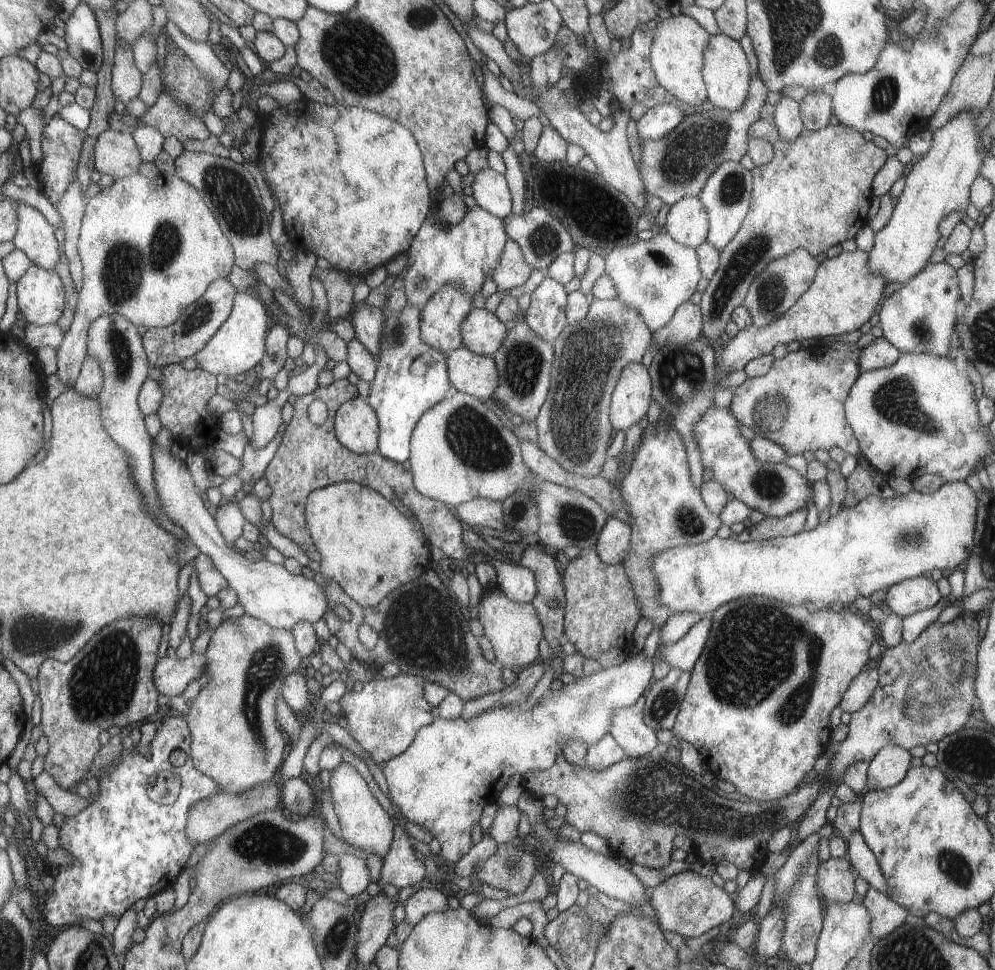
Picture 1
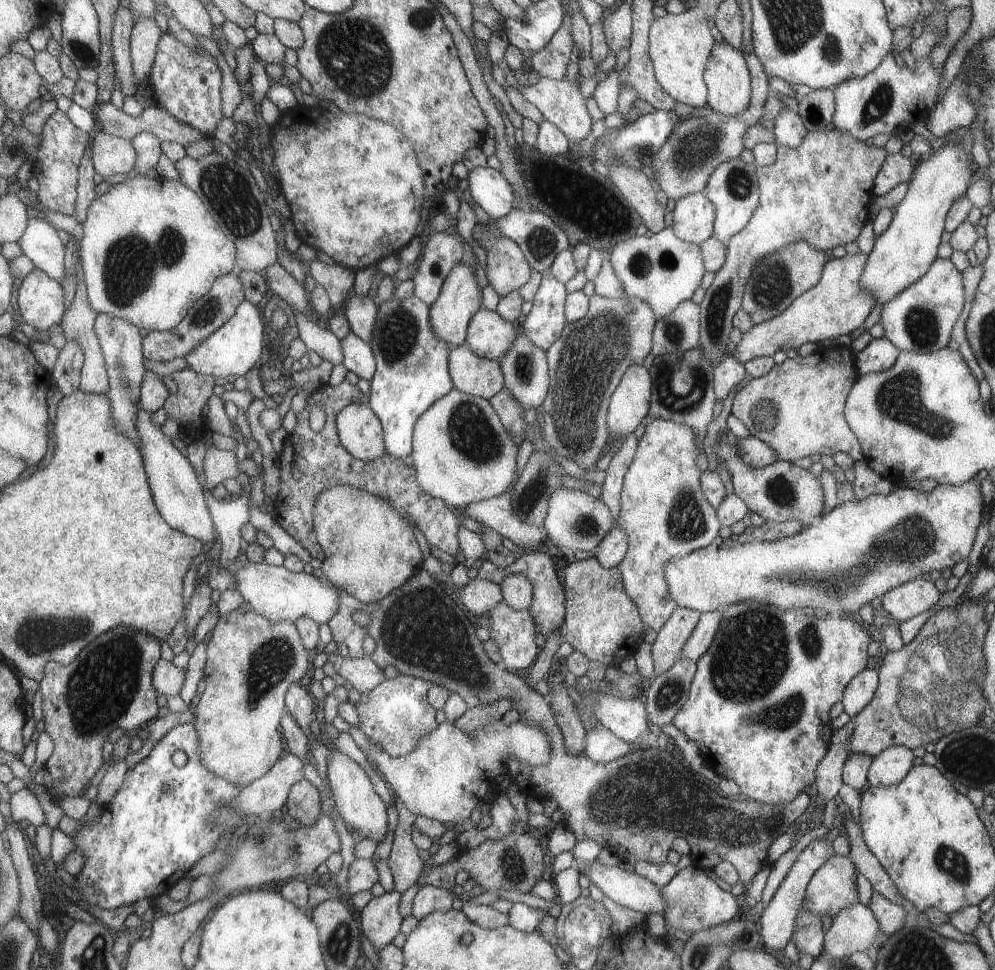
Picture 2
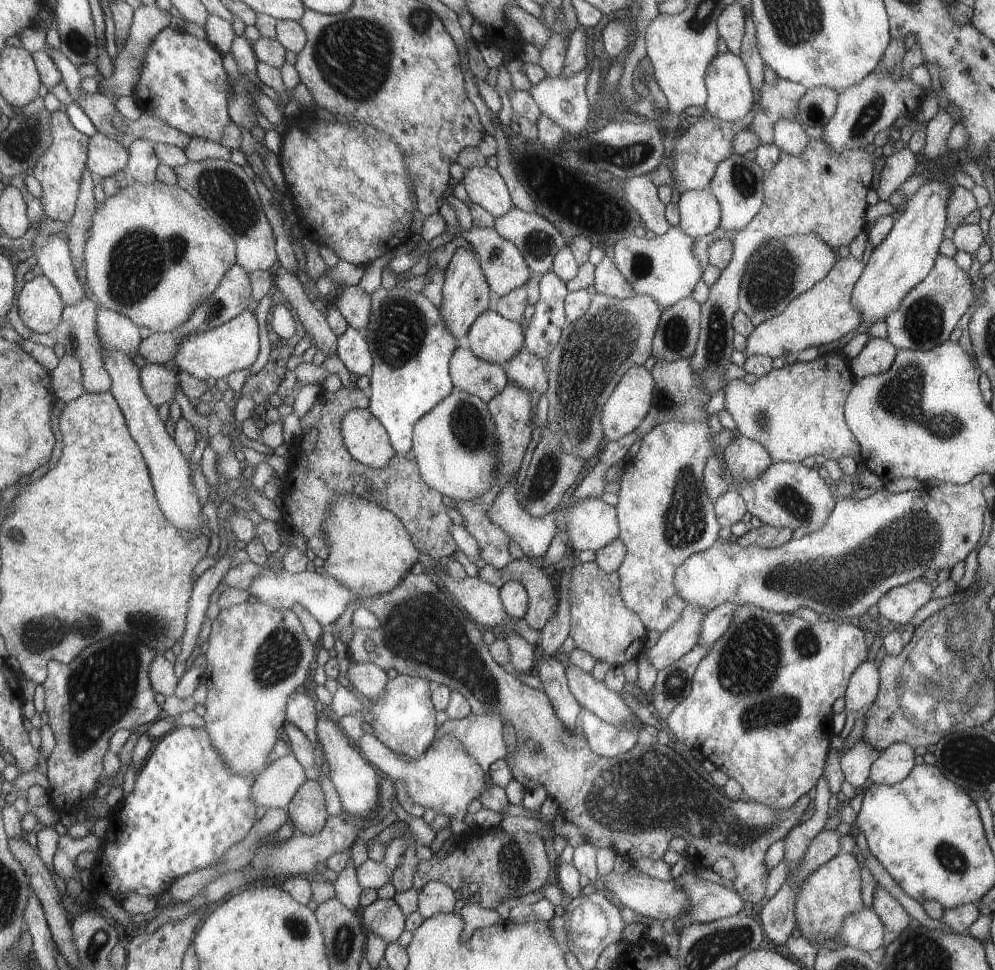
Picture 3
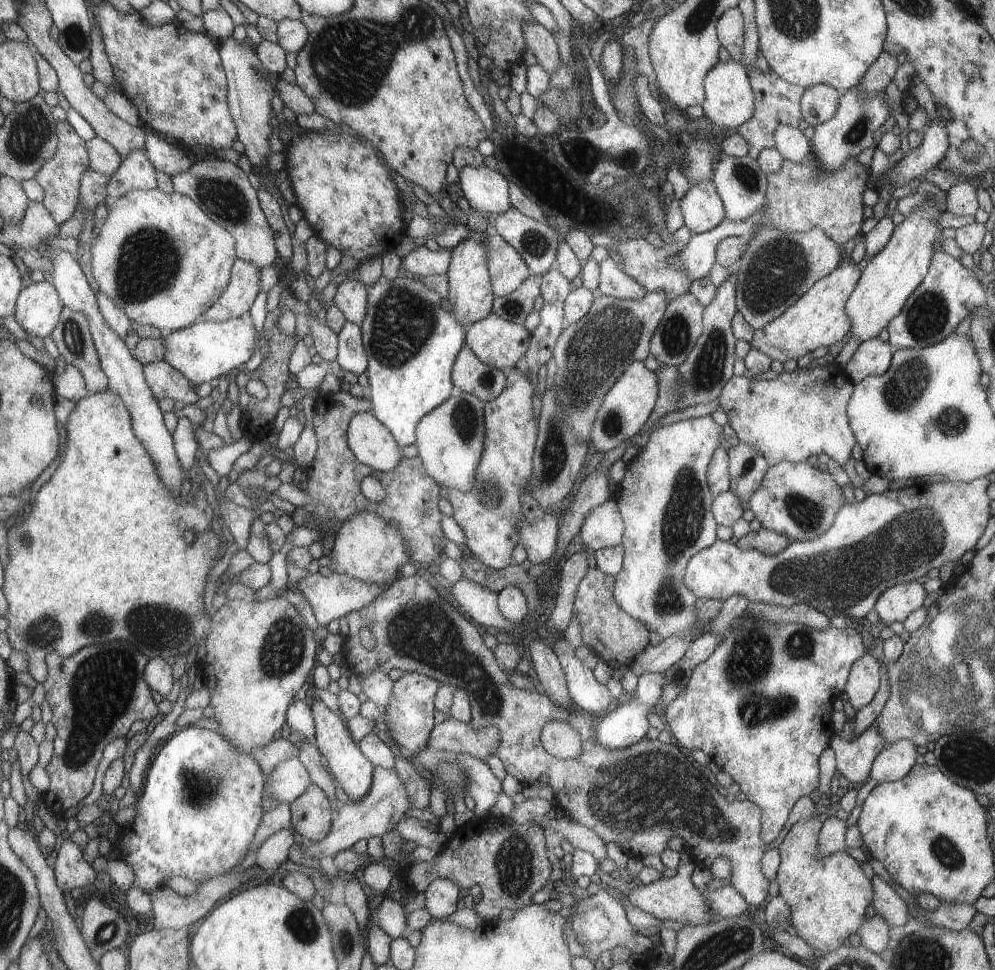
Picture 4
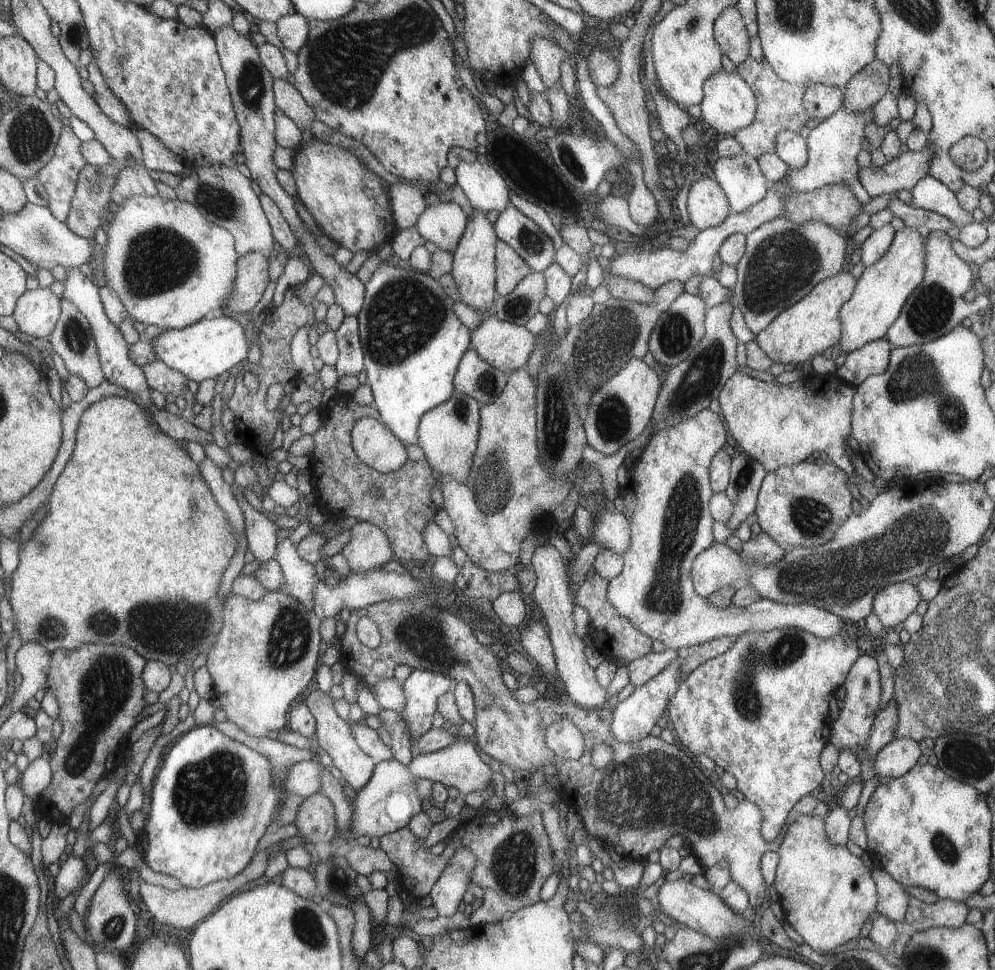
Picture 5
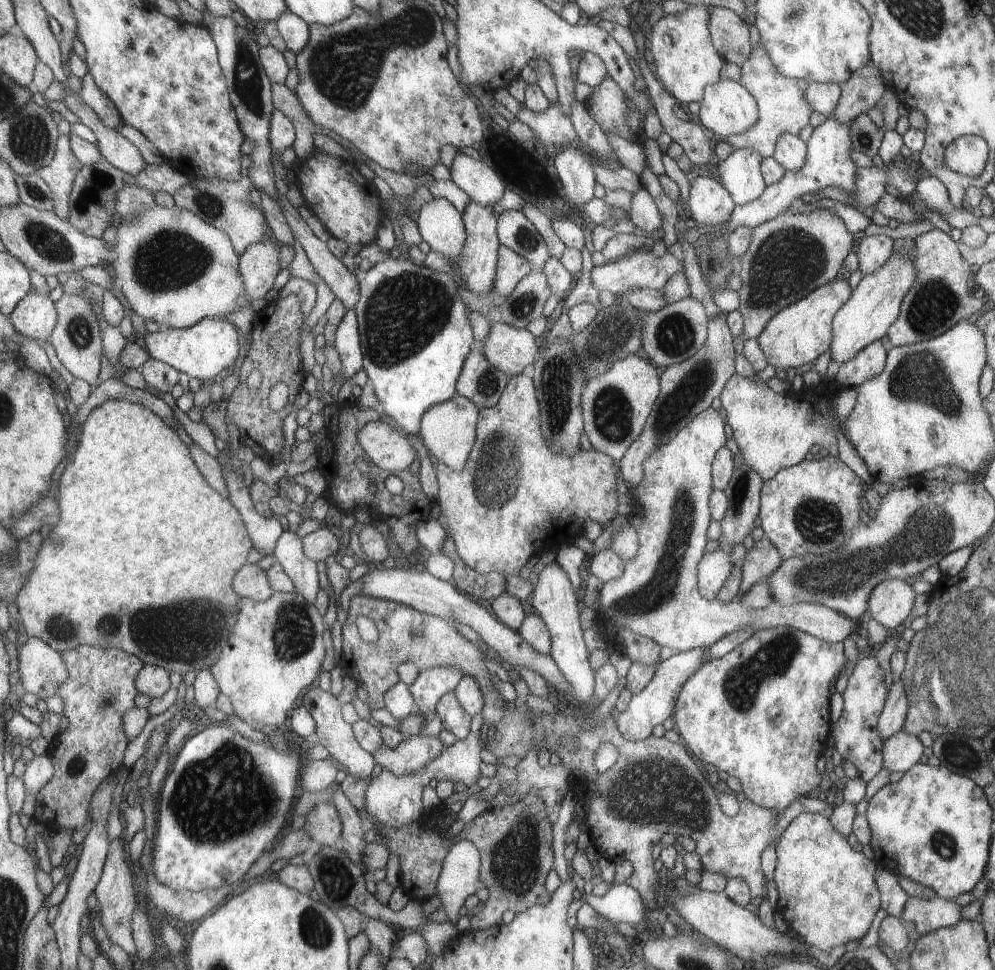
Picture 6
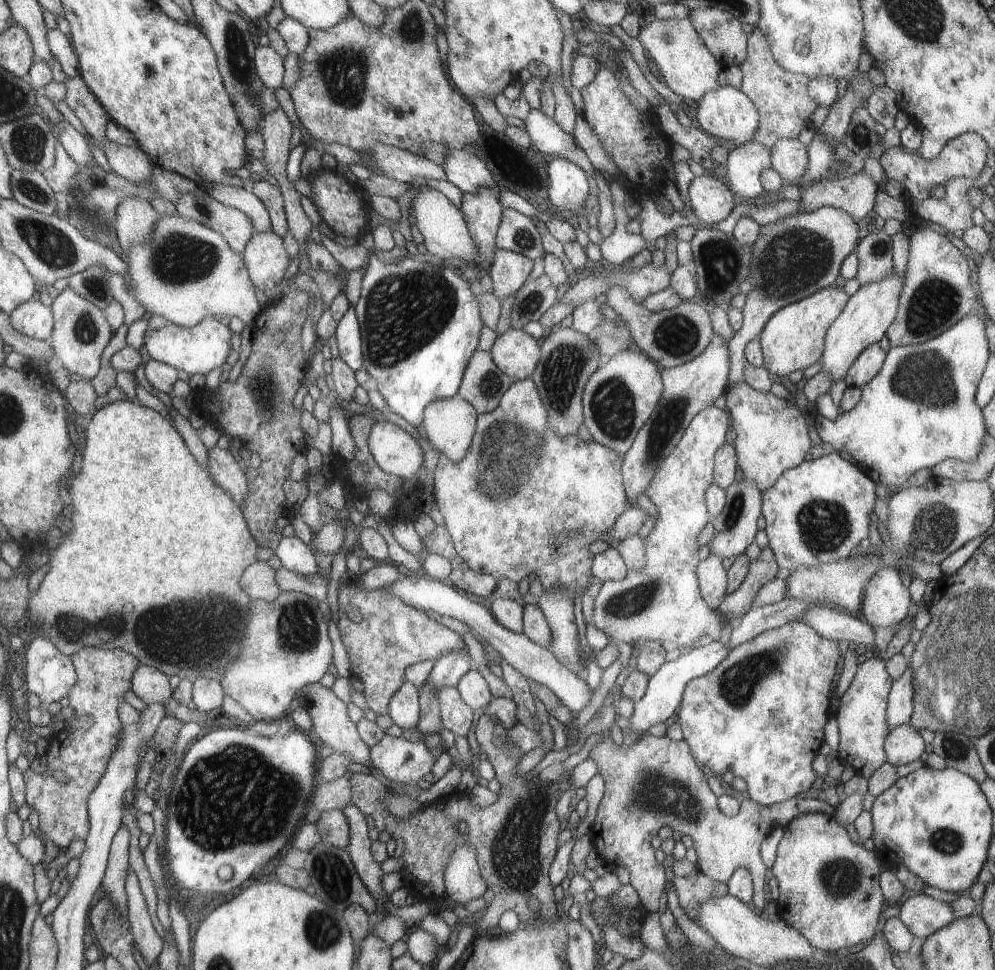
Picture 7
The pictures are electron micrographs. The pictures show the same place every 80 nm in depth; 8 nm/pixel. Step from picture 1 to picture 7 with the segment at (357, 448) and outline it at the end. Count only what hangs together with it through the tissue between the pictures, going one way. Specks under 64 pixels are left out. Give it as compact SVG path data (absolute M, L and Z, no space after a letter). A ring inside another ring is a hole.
M388 421L375 422L367 437L368 447L379 468L405 481L421 467L423 452L417 441Z

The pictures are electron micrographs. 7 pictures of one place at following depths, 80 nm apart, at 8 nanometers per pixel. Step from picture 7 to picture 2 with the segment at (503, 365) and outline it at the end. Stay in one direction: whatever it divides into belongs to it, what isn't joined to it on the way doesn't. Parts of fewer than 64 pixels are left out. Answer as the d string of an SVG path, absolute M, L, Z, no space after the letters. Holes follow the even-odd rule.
M483 307L467 322L464 342L475 355L488 360L498 360L511 346L517 334L517 323L507 322L495 311Z

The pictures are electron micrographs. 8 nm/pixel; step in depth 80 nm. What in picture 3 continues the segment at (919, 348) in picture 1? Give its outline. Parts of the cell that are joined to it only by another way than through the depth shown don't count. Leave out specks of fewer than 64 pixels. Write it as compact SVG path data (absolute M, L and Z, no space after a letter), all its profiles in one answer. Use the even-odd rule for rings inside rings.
M939 255L934 268L899 302L898 310L893 310L884 319L889 343L897 349L925 352L941 346L949 339L951 330L959 316L974 304L972 282L969 272L957 267L953 258Z

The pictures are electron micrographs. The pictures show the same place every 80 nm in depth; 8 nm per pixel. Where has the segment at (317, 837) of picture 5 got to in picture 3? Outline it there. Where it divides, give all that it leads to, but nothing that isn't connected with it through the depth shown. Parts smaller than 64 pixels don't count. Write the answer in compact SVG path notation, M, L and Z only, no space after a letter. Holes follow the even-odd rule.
M306 779L285 808L288 822L301 834L317 834L328 818L321 789L317 781Z

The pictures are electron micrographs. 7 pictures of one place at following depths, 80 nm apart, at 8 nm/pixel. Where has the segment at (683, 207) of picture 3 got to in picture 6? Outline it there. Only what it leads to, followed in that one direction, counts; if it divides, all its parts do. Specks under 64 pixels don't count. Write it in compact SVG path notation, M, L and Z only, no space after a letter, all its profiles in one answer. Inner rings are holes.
M700 171L699 176L689 183L686 206L689 223L713 226L728 219L729 212L734 210L734 199L726 187L713 180L707 171Z

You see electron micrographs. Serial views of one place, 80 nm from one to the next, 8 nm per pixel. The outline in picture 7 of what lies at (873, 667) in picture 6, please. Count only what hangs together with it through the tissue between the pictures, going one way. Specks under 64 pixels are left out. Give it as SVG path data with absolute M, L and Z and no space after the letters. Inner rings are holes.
M870 653L858 665L850 685L840 696L838 710L835 712L838 726L837 759L843 766L849 765L866 779L886 761L884 740L888 733L886 725L886 702L893 680L885 670L884 660Z

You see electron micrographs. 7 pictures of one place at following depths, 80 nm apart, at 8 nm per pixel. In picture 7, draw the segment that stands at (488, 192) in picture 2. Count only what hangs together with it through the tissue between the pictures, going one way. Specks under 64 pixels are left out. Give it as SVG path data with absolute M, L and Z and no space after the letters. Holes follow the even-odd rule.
M463 148L447 150L441 166L446 174L444 180L457 186L462 193L476 193L481 187L497 187L489 170L473 153Z

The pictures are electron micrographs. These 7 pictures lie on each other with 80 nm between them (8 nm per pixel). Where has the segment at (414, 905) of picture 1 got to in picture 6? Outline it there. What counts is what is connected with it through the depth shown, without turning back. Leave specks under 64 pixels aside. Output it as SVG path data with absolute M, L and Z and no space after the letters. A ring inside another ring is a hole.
M470 840L457 841L442 860L437 884L431 896L438 896L448 921L455 925L463 901L480 886L480 854Z

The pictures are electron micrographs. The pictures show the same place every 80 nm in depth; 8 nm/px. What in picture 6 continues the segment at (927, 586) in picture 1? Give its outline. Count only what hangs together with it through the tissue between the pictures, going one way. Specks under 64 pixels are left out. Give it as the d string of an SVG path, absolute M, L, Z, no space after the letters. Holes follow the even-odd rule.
M888 578L870 590L867 597L869 617L890 633L921 607L921 601L902 579Z

